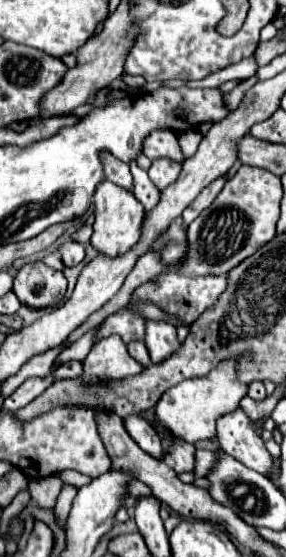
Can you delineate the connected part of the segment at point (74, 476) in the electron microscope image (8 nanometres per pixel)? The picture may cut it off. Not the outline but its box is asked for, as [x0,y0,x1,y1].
[58,471,92,487]

